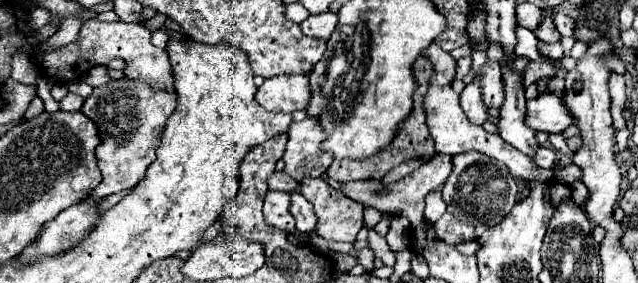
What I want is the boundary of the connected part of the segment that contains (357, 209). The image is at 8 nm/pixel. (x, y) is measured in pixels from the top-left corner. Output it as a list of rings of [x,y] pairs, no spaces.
[[[320,177],[302,180],[301,194],[314,205],[318,237],[344,243],[356,241],[356,233],[363,227],[363,205],[344,197]]]

